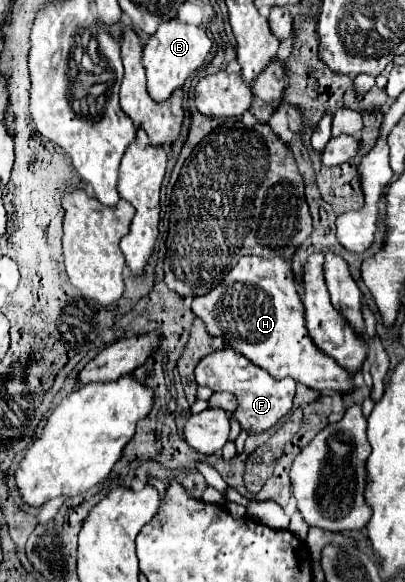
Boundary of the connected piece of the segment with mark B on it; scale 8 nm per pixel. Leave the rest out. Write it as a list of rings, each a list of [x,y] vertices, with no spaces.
[[[178,19],[164,21],[158,27],[158,31],[148,39],[144,47],[144,55],[142,55],[142,63],[148,77],[148,95],[156,103],[164,103],[166,99],[170,99],[172,93],[182,89],[186,79],[204,65],[210,53],[210,47],[212,43],[206,37],[206,31],[202,27],[182,25]]]

